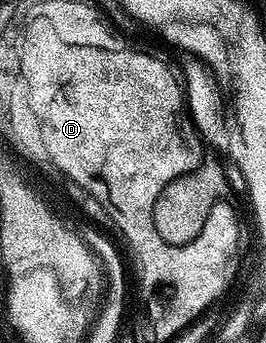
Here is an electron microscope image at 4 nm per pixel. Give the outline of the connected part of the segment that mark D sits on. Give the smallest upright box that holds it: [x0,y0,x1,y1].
[24,21,242,311]

